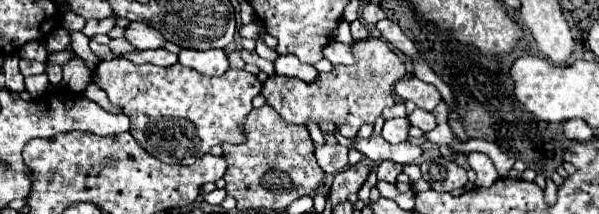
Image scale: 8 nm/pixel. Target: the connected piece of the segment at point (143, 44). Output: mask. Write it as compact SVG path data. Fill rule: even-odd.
M131 22L131 26L127 28L125 38L137 48L137 50L155 50L155 48L163 48L165 46L165 38L161 36L161 32L157 32L155 28L149 28L141 22Z

